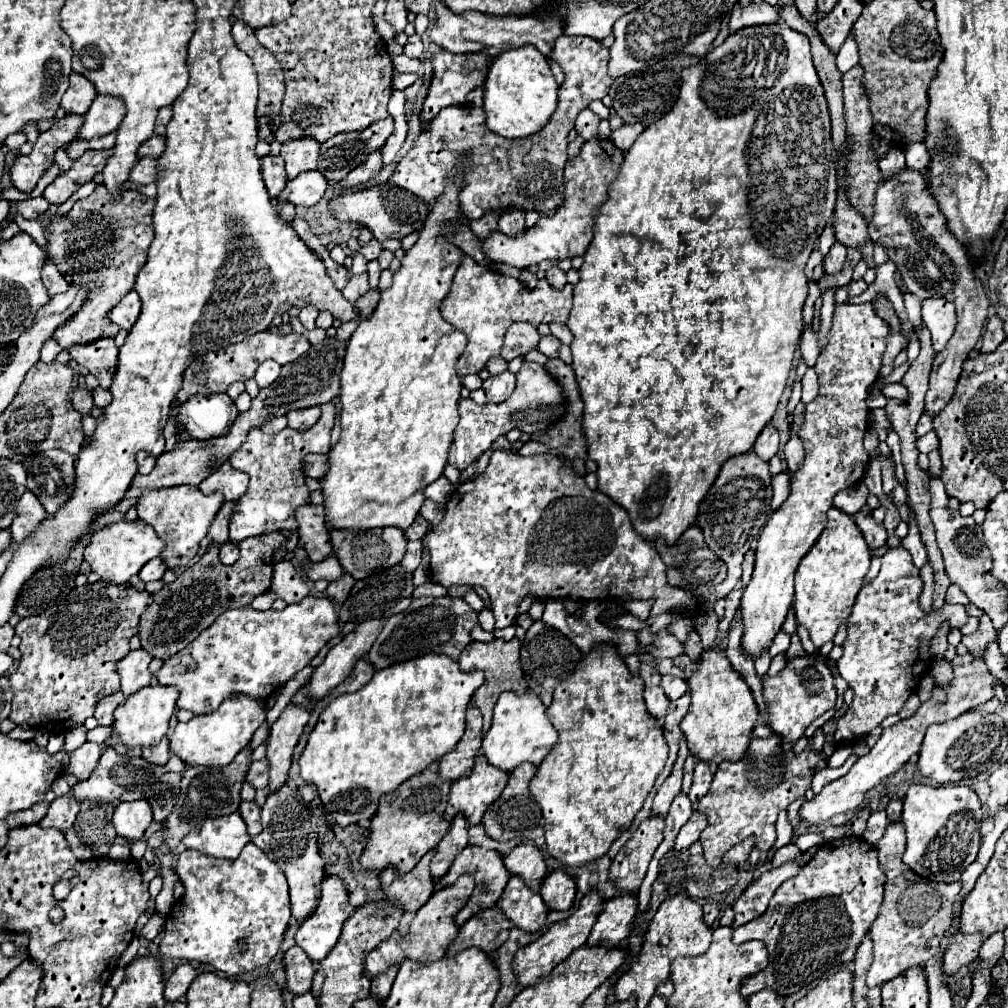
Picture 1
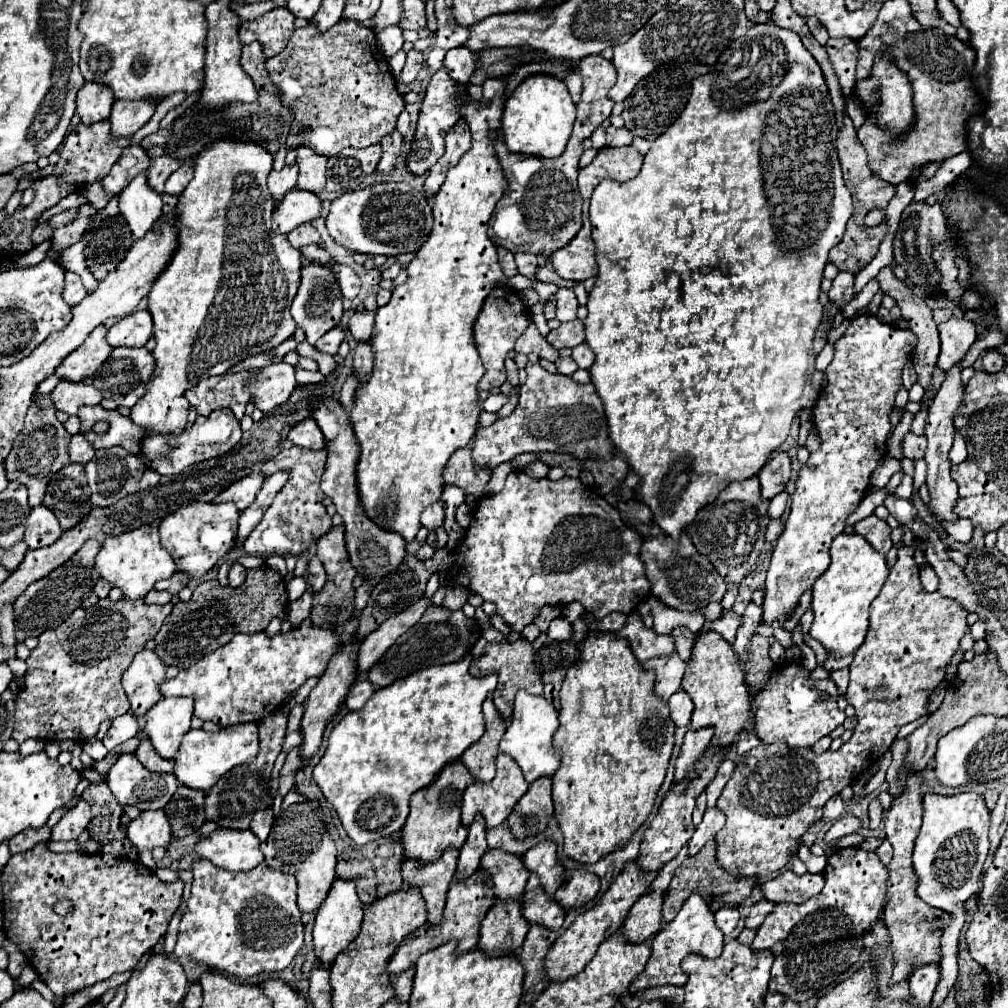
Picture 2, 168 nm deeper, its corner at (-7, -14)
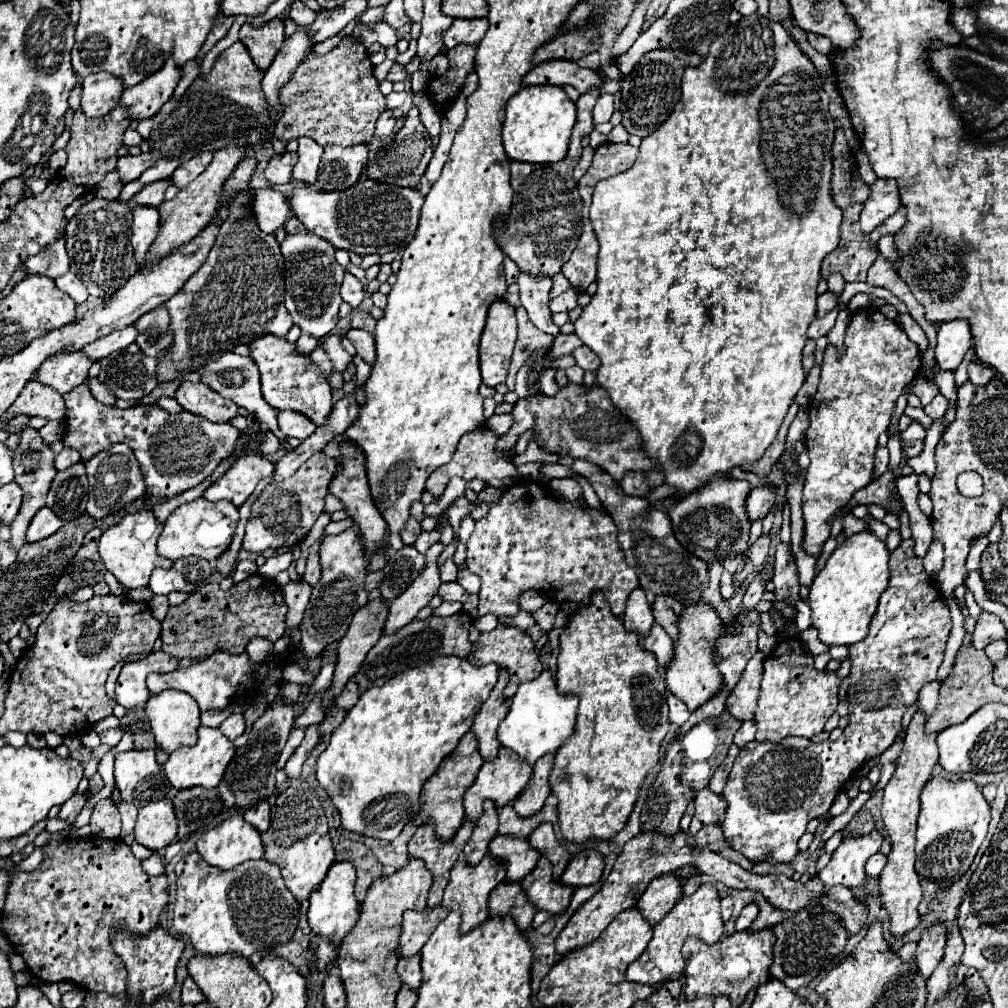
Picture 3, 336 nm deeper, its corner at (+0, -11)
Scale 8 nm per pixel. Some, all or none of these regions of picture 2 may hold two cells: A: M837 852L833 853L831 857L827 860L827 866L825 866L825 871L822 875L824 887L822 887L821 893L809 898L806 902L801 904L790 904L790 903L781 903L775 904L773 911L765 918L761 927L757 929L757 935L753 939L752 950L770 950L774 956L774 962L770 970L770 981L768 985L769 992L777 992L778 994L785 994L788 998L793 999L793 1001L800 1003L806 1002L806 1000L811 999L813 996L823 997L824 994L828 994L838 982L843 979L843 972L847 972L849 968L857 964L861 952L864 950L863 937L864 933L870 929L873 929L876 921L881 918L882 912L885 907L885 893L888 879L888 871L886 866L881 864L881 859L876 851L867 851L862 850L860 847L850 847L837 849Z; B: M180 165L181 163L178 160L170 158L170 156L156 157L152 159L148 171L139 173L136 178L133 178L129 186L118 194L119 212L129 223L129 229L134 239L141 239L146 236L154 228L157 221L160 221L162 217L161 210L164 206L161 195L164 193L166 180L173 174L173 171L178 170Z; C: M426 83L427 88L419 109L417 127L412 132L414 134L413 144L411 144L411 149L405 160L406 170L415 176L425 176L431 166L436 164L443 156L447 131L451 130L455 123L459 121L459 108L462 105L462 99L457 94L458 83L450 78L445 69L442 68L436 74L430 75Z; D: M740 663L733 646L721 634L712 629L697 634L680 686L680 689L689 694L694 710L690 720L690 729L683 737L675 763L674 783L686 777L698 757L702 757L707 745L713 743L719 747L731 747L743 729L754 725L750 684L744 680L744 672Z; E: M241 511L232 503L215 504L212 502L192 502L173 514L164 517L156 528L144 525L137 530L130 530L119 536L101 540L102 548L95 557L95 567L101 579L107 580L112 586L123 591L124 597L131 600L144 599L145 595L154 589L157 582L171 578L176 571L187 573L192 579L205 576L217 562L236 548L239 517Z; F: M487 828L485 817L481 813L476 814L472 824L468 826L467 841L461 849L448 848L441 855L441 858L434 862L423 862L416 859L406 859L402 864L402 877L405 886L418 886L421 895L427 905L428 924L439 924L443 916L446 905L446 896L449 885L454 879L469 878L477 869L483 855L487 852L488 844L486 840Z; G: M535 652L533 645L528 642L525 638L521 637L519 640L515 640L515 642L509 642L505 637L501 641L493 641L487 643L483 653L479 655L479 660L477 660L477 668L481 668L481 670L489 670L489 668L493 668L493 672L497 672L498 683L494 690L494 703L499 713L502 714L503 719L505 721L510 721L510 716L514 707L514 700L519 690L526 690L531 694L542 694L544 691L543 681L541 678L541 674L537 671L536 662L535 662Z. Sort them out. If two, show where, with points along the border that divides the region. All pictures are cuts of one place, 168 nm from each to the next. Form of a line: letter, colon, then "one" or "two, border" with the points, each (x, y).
A: one
B: two, border (147, 171), (146, 183), (161, 194)
C: one
D: two, border (690, 729), (709, 725), (713, 729), (711, 742)
E: two, border (158, 527), (159, 543), (173, 560), (177, 570)
F: two, border (460, 849), (456, 864), (454, 878)
G: one

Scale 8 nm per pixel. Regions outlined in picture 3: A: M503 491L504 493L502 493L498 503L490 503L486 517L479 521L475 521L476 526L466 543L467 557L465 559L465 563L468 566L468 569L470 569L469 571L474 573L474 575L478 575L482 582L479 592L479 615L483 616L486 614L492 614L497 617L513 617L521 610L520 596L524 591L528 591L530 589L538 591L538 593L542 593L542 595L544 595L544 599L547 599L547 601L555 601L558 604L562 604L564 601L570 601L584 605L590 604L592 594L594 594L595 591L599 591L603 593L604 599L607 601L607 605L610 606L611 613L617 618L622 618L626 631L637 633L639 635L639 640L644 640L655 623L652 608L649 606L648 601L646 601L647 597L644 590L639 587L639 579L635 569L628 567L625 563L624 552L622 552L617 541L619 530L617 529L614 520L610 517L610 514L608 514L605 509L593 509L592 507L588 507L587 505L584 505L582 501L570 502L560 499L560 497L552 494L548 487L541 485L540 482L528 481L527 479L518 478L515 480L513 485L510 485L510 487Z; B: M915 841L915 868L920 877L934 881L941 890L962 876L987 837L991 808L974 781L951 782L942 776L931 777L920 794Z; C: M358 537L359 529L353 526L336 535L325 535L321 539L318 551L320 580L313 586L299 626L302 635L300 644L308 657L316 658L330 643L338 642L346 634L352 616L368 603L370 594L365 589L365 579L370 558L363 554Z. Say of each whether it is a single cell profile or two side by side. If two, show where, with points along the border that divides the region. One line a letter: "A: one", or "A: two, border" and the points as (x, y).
A: two, border (638, 585), (627, 597), (622, 617)
B: one
C: one

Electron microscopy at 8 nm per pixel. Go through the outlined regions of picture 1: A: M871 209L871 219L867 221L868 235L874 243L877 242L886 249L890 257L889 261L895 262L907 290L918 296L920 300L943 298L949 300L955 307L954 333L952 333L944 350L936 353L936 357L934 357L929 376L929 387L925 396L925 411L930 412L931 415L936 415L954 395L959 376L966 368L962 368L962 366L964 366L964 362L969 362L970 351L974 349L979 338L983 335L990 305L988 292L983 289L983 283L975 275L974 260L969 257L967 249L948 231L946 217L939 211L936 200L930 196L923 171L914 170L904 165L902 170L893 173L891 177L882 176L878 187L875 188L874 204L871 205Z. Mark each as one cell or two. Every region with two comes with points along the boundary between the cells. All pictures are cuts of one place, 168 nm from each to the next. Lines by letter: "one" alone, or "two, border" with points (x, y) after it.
A: one

